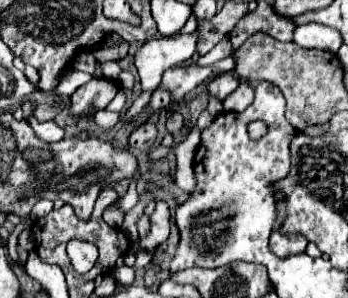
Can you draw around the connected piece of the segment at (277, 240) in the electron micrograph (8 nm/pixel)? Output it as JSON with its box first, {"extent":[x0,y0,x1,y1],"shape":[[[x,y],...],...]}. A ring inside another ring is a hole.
{"extent":[270,230,306,258],"shape":[[[274,230],[274,234],[270,236],[270,250],[274,252],[274,254],[278,254],[280,258],[284,256],[290,256],[292,252],[304,252],[304,248],[306,248],[306,240],[304,238],[300,238],[300,236],[294,236],[294,234],[280,234],[278,230]]]}

